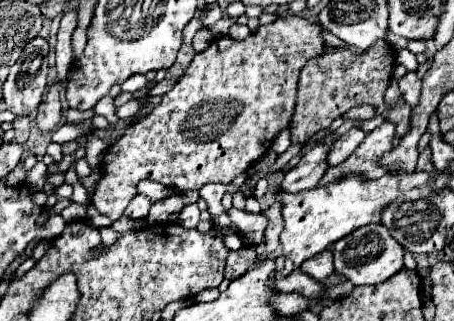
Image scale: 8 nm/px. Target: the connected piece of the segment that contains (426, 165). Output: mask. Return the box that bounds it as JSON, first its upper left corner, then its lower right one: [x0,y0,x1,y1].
[416,147,436,171]

